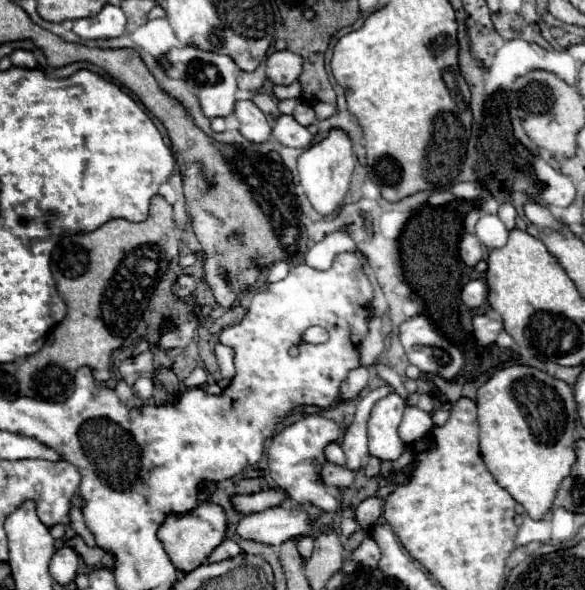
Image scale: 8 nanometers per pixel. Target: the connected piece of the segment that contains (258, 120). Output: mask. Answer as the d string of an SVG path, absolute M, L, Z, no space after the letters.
M253 101L235 103L235 117L239 119L241 135L251 143L267 143L271 139L271 123Z

